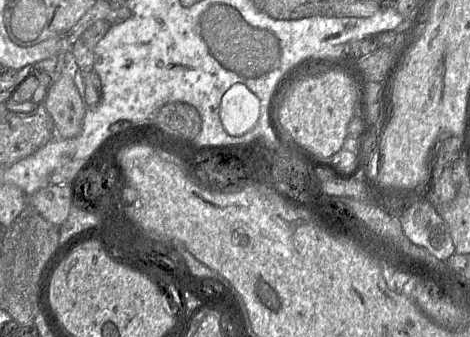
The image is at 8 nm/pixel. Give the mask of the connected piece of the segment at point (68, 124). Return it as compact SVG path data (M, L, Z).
M71 51L66 53L66 67L61 76L51 85L43 107L52 117L55 136L71 139L82 130L86 104L74 83L77 66Z

